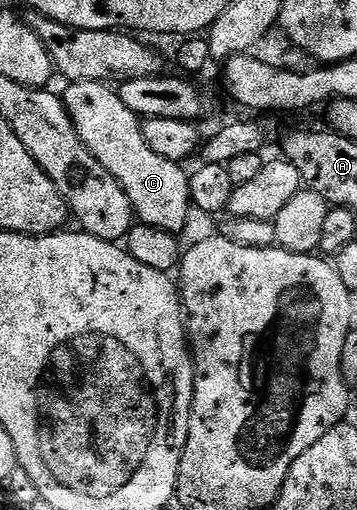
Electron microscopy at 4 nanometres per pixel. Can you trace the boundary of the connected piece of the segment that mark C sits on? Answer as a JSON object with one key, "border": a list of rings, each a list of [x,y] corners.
{"border":[[[73,82],[67,87],[68,91],[63,91],[64,106],[74,120],[86,148],[90,148],[92,155],[107,168],[110,176],[118,180],[118,184],[132,201],[135,217],[143,225],[180,232],[188,222],[188,213],[193,213],[194,210],[188,187],[189,171],[184,171],[185,167],[179,162],[171,162],[166,160],[166,156],[158,156],[158,152],[154,152],[154,148],[146,144],[146,136],[142,136],[141,119],[130,108],[126,108],[119,93],[110,87],[108,82]]]}

